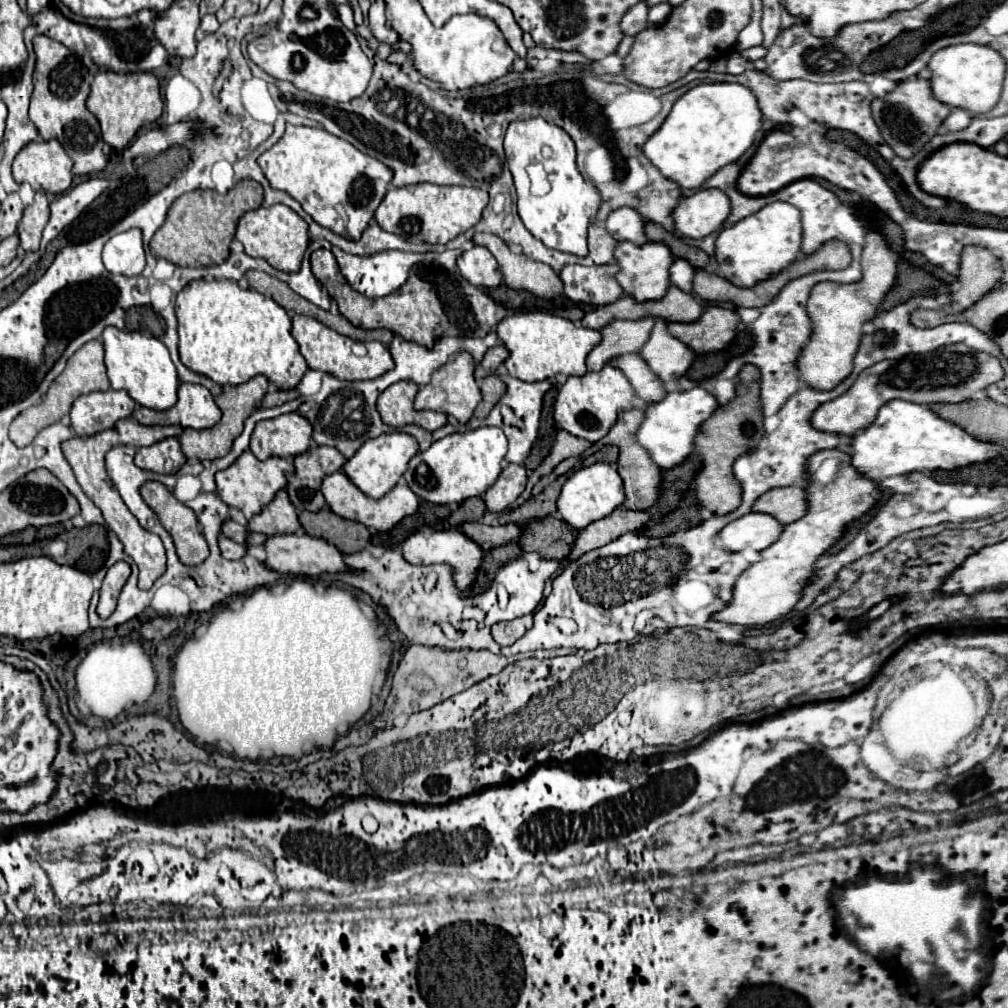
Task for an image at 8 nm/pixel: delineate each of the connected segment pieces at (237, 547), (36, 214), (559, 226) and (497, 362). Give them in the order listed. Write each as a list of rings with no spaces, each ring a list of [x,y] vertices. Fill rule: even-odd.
[[[220,537],[218,541],[220,545],[220,551],[226,559],[242,559],[246,555],[246,545],[240,545],[240,543],[234,543],[230,541],[228,537]]]
[[[38,191],[34,195],[34,203],[24,209],[24,215],[18,223],[20,247],[24,251],[38,251],[40,237],[42,237],[44,225],[48,223],[48,217],[50,217],[50,203],[46,199],[46,193]]]
[[[542,117],[512,121],[504,137],[504,151],[506,151],[508,167],[514,177],[514,185],[518,193],[518,215],[524,227],[550,249],[586,257],[588,255],[588,225],[596,217],[602,197],[598,189],[594,187],[594,183],[584,179],[578,171],[576,149],[574,149],[572,137],[564,129],[560,129],[558,125]],[[532,163],[542,163],[544,171],[548,173],[552,187],[546,195],[530,193],[530,179],[526,175],[526,167]]]
[[[496,345],[494,349],[488,349],[484,361],[476,367],[476,379],[484,379],[484,377],[496,373],[496,369],[508,359],[508,355],[510,353],[508,353],[508,349],[504,345]]]

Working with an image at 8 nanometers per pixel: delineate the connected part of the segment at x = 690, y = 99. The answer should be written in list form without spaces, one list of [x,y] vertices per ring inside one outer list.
[[[704,83],[684,93],[662,127],[646,141],[646,157],[684,189],[698,189],[718,169],[738,161],[762,127],[762,111],[750,89],[738,83]]]

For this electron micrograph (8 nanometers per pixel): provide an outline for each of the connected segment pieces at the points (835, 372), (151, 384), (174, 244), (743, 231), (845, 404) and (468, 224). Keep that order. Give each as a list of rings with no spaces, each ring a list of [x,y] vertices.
[[[872,231],[872,233],[866,233],[866,245],[862,249],[862,279],[860,281],[814,285],[810,299],[808,299],[808,315],[812,319],[812,337],[798,357],[798,371],[800,371],[802,381],[806,381],[812,389],[830,391],[852,373],[854,353],[858,351],[858,345],[860,345],[862,335],[864,335],[862,325],[876,317],[876,309],[882,303],[884,295],[892,289],[894,281],[896,281],[896,255],[886,247],[884,237],[878,231]]]
[[[108,327],[102,337],[104,337],[104,351],[106,351],[104,361],[108,367],[110,385],[114,389],[128,391],[136,403],[148,409],[154,411],[170,409],[170,405],[174,405],[176,401],[176,391],[180,381],[166,345],[152,335],[146,337],[142,333],[128,333],[116,327]]]
[[[240,181],[234,189],[220,195],[216,191],[192,191],[178,197],[166,217],[166,223],[150,241],[150,251],[156,259],[166,259],[178,267],[220,265],[230,255],[238,219],[252,209],[262,207],[264,191],[256,181]]]
[[[776,201],[766,205],[762,211],[738,221],[732,227],[722,229],[716,239],[716,261],[720,275],[736,287],[754,287],[758,281],[774,277],[790,267],[802,253],[802,225],[800,213],[794,205]]]
[[[962,343],[940,347],[922,355],[908,355],[906,359],[886,359],[864,369],[856,383],[834,401],[822,403],[812,417],[812,427],[826,433],[858,435],[870,427],[870,421],[878,415],[878,409],[892,399],[904,399],[912,403],[958,403],[972,399],[976,391],[988,389],[992,383],[1004,379],[1004,369],[994,355],[974,351]]]
[[[418,183],[408,187],[390,187],[384,201],[376,209],[376,223],[406,241],[426,241],[426,243],[448,243],[472,229],[484,207],[488,205],[488,193],[476,187],[440,187],[432,183]]]

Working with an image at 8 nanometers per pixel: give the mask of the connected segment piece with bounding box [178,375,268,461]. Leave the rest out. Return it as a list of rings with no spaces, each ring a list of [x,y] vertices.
[[[258,375],[254,379],[250,379],[248,383],[242,383],[238,387],[230,387],[230,391],[224,391],[218,399],[216,399],[216,405],[222,409],[222,419],[218,421],[218,425],[210,427],[210,429],[202,429],[202,431],[196,431],[196,429],[184,429],[182,437],[180,439],[180,445],[182,445],[182,451],[186,457],[196,457],[200,461],[206,461],[206,459],[218,459],[218,457],[224,457],[226,453],[230,453],[232,449],[232,443],[234,439],[242,433],[244,429],[244,421],[246,417],[250,417],[252,411],[258,409],[260,401],[264,399],[268,391],[268,379],[264,375]]]

